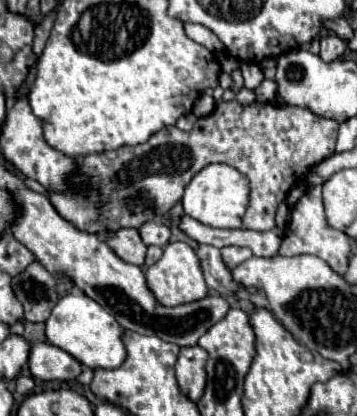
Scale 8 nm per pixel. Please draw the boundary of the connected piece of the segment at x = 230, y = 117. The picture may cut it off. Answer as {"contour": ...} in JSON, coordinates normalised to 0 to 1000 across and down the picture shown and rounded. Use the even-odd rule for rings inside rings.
{"contour":[[[611,243],[605,262],[560,281],[532,315],[459,305],[409,344],[235,377],[224,416],[202,430],[207,450],[185,464],[140,459],[140,483],[224,555],[291,565],[297,555],[392,546],[415,526],[459,522],[510,478],[515,450],[566,401],[633,392],[672,406],[700,435],[700,493],[683,517],[683,546],[751,555],[773,546],[768,512],[801,478],[812,450],[840,440],[874,397],[936,373],[947,300],[941,286],[902,286],[852,257],[784,257],[773,248],[678,257],[667,243]],[[392,454],[415,459],[431,498],[375,512],[364,478]]]}

